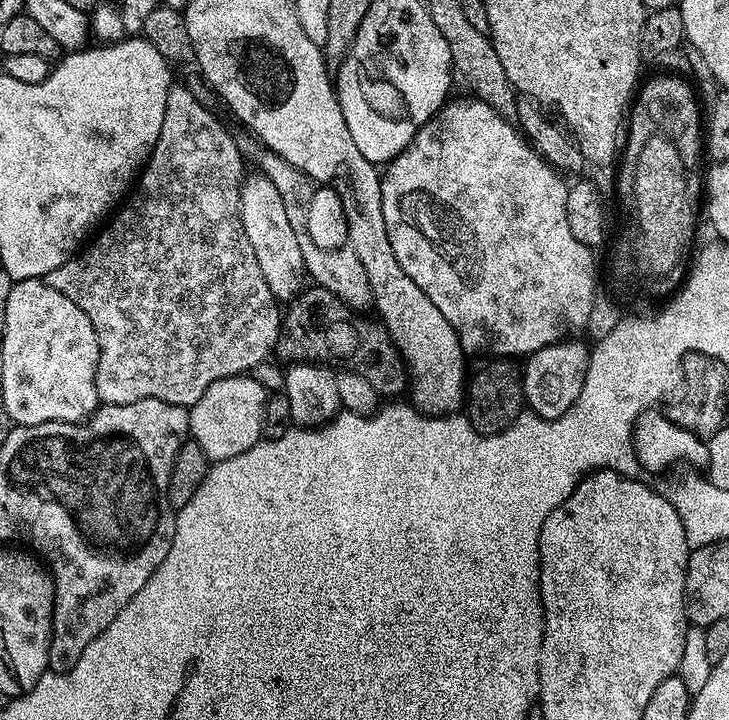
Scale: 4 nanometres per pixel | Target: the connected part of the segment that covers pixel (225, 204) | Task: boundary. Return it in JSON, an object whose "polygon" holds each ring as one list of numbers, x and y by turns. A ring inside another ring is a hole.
{"polygon":[[180,82,173,83,166,94,166,114,162,117,162,134,158,134,158,142,149,154,148,162,139,173,130,195,119,205,115,215,107,221,103,231,83,251,62,266,58,266,58,270,50,270,50,274,42,278,50,286,54,286,54,290,66,294,66,298,70,298,70,302,74,302,74,306,78,306,78,310,82,310,82,314,90,318,90,326,94,326,94,334,100,347,96,367,96,389,100,404,125,404,138,402,142,398,158,398,162,402,191,409,192,405,198,402,198,398,202,398,202,394,206,394,206,390,214,386,214,382,222,378,251,373,252,369,271,357,268,355,273,355,276,343,280,340,282,308,272,295,266,278,262,278,258,258,254,258,254,246,250,246,250,238,246,238,246,230,242,230,240,185,244,183,245,175,246,169,244,160,240,157,240,148,236,145,235,138,224,129,223,122,186,85]]}

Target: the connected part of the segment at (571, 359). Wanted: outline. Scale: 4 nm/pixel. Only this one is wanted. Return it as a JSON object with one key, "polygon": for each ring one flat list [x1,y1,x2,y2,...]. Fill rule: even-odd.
{"polygon":[[580,338,561,340,559,344,551,344,531,353,522,364,525,405,537,416,547,420,566,414,566,410,570,410,578,394,582,394,589,359,589,345,584,345]]}

